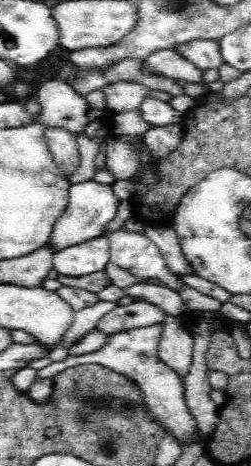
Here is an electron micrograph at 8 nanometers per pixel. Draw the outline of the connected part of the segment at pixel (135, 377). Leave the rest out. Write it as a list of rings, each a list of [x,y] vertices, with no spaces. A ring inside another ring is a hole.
[[[161,322],[149,325],[149,327],[136,327],[129,331],[113,334],[109,336],[109,343],[97,353],[69,355],[65,361],[53,362],[40,369],[37,377],[53,378],[57,373],[75,365],[99,364],[111,368],[119,375],[129,377],[140,387],[152,418],[162,426],[166,433],[176,437],[179,445],[187,447],[187,443],[191,443],[191,437],[197,435],[197,422],[195,416],[190,412],[184,396],[184,380],[178,376],[173,368],[160,361],[158,357],[159,339],[163,333],[163,328],[164,323]]]

